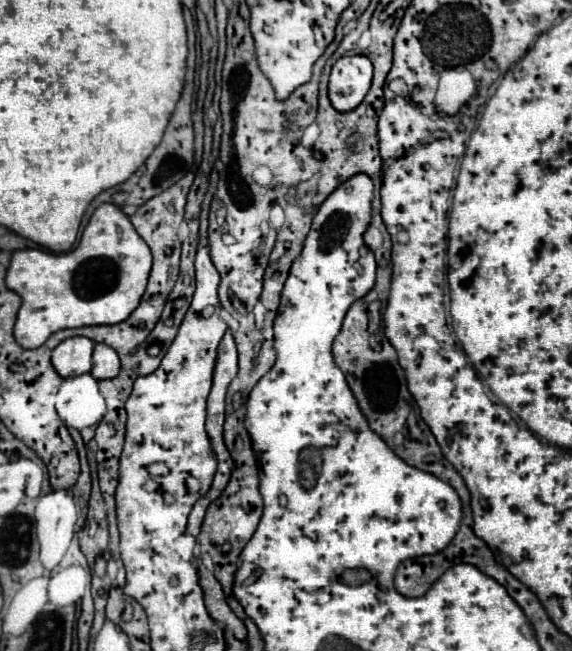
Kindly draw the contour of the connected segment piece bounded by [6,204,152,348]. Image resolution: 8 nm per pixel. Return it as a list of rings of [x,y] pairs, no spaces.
[[[102,204],[96,208],[88,226],[84,228],[78,248],[70,252],[52,254],[46,250],[16,250],[6,274],[6,286],[22,298],[22,308],[14,326],[16,342],[22,348],[38,348],[50,338],[50,334],[62,328],[118,324],[126,320],[146,290],[150,266],[152,256],[148,244],[138,236],[130,218],[116,204]]]

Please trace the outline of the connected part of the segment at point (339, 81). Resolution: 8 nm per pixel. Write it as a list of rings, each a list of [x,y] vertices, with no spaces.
[[[354,54],[354,56],[342,56],[332,66],[330,74],[330,102],[338,112],[354,110],[370,90],[372,82],[372,70],[368,56]]]

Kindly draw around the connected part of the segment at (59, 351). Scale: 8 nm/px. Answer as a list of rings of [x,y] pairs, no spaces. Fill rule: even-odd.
[[[86,336],[68,338],[54,348],[52,364],[62,378],[86,374],[92,368],[92,350],[94,342],[90,338]]]

